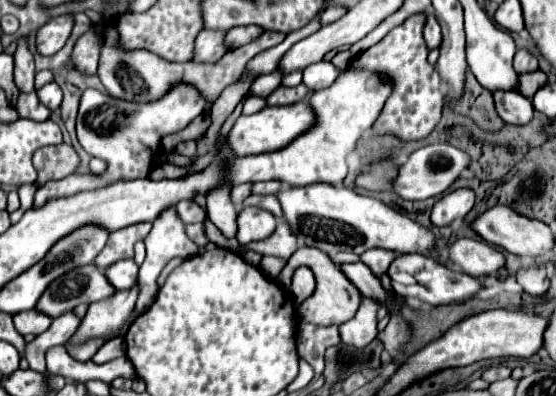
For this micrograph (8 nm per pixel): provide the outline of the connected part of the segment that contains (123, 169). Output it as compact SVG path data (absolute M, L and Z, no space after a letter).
M175 84L161 100L153 100L147 104L133 104L129 100L117 100L105 92L95 88L85 90L81 96L79 116L77 116L77 138L87 154L93 158L101 158L107 162L107 168L101 174L69 174L61 180L49 180L45 186L37 188L33 206L41 208L45 202L55 200L57 196L73 196L83 190L105 188L109 184L121 180L147 178L151 168L157 164L157 156L161 150L161 138L167 134L175 134L183 130L195 116L207 114L211 110L211 102L197 90L193 84Z

